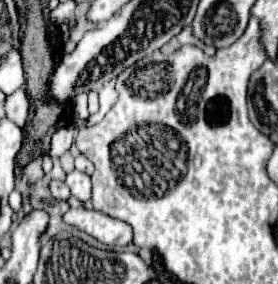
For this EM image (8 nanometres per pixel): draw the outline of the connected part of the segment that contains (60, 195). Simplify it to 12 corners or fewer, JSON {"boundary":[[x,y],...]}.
{"boundary":[[51,182],[51,194],[67,202],[71,192],[65,182]]}

